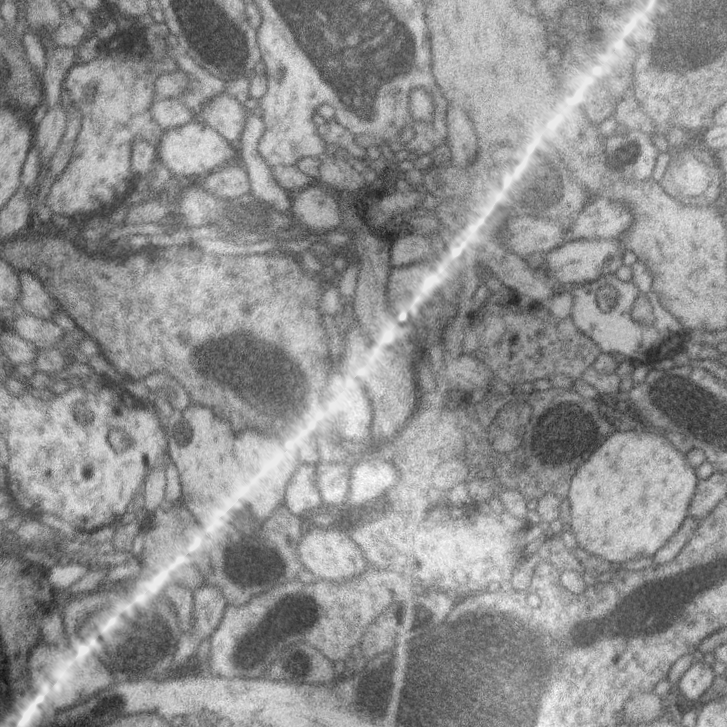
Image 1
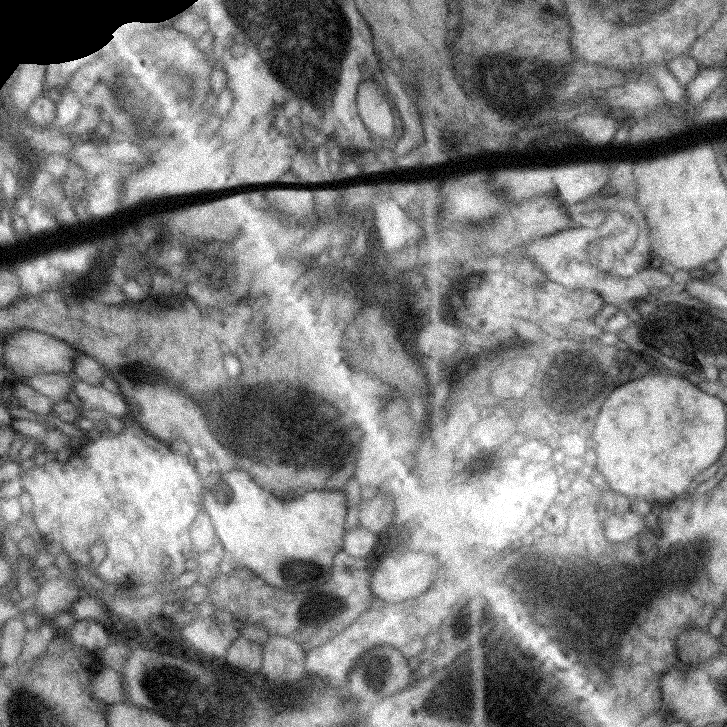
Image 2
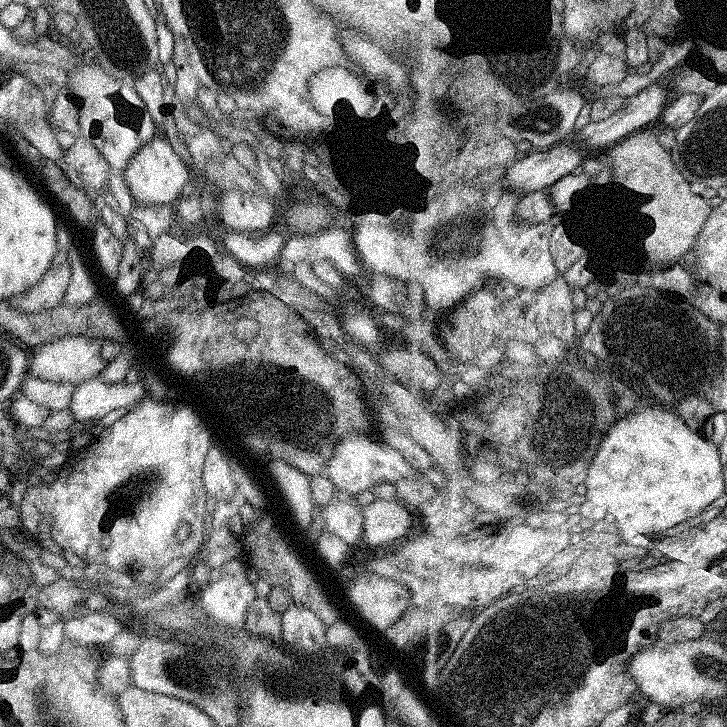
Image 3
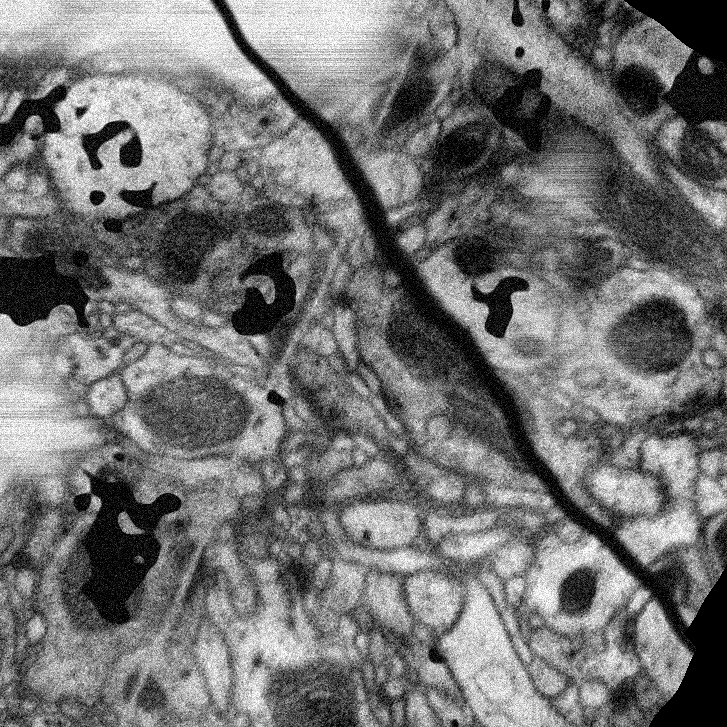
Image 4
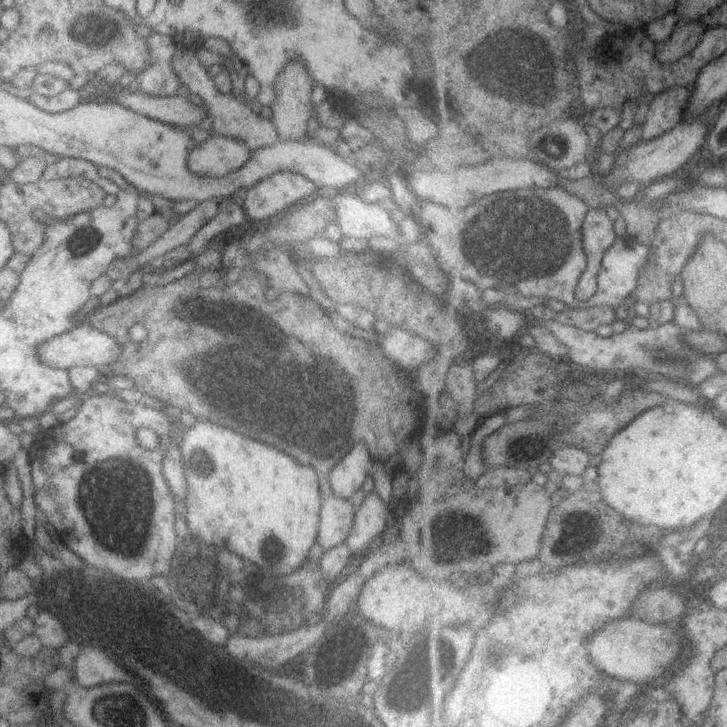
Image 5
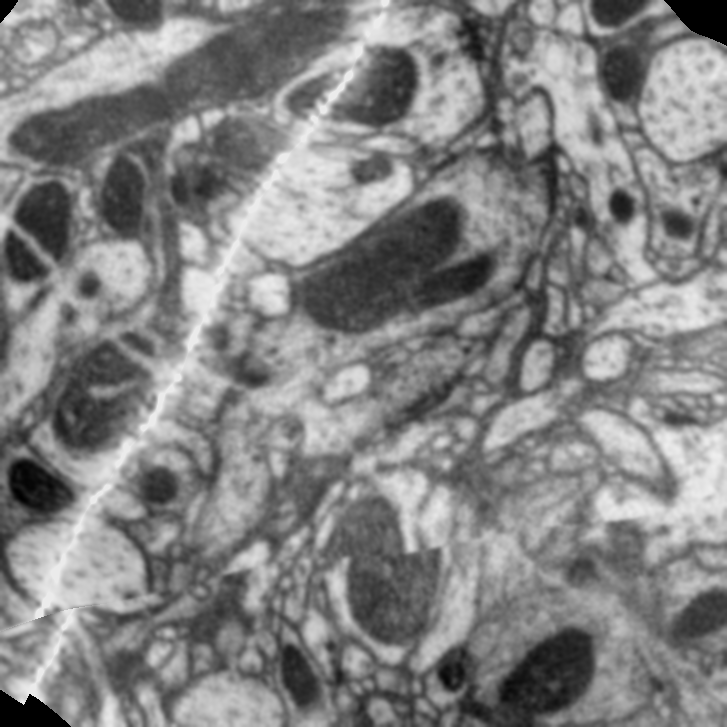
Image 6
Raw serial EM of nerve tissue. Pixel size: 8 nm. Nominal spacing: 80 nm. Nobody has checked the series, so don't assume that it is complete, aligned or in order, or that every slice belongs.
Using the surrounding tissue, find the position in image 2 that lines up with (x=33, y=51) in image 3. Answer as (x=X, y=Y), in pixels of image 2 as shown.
(x=60, y=151)

